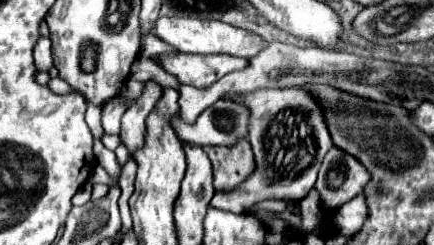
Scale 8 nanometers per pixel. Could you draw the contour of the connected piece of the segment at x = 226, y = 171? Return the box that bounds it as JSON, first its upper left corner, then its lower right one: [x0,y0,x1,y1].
[205,142,255,190]

